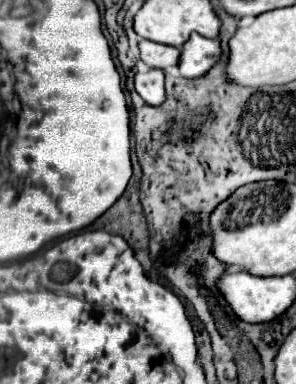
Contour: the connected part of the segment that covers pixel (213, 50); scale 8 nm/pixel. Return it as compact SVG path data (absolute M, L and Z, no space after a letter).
M191 34L191 38L181 46L179 74L185 78L205 76L219 60L221 60L219 40L209 40L199 34Z

